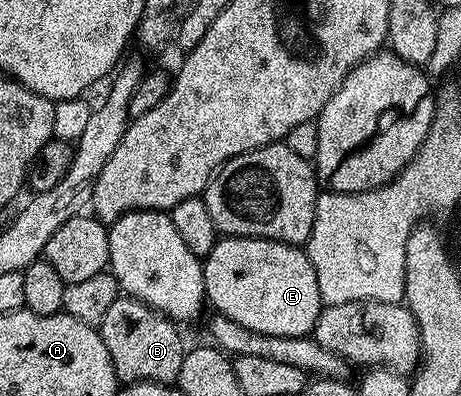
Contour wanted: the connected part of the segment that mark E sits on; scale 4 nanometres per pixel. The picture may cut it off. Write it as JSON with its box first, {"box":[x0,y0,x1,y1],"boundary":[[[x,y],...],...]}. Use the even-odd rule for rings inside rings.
{"box":[203,236,325,337],"boundary":[[[224,236],[216,240],[213,251],[203,261],[203,278],[210,308],[215,313],[241,323],[249,331],[270,337],[305,337],[314,330],[319,312],[325,306],[317,287],[317,271],[298,245],[285,245],[283,241],[267,241],[264,237]]]}

